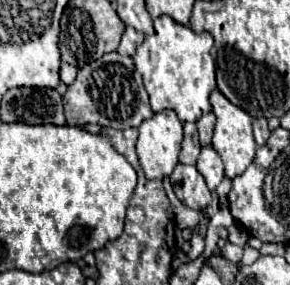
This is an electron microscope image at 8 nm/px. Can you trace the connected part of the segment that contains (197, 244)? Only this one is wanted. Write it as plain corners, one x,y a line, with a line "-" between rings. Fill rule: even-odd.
194,233
194,236
192,236
190,243
191,248
189,252
186,255
186,262
190,262
193,259
196,259
203,251
205,248
205,240
204,237
198,236
200,235
199,233

